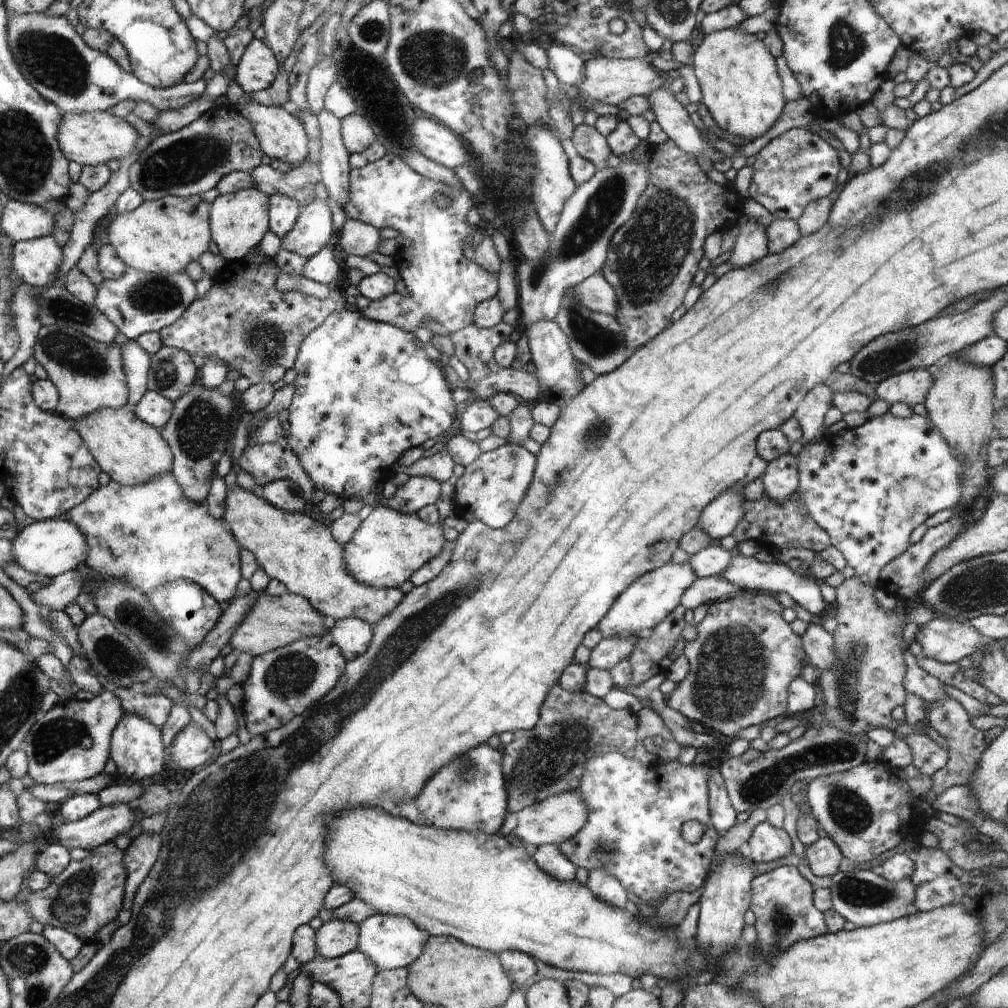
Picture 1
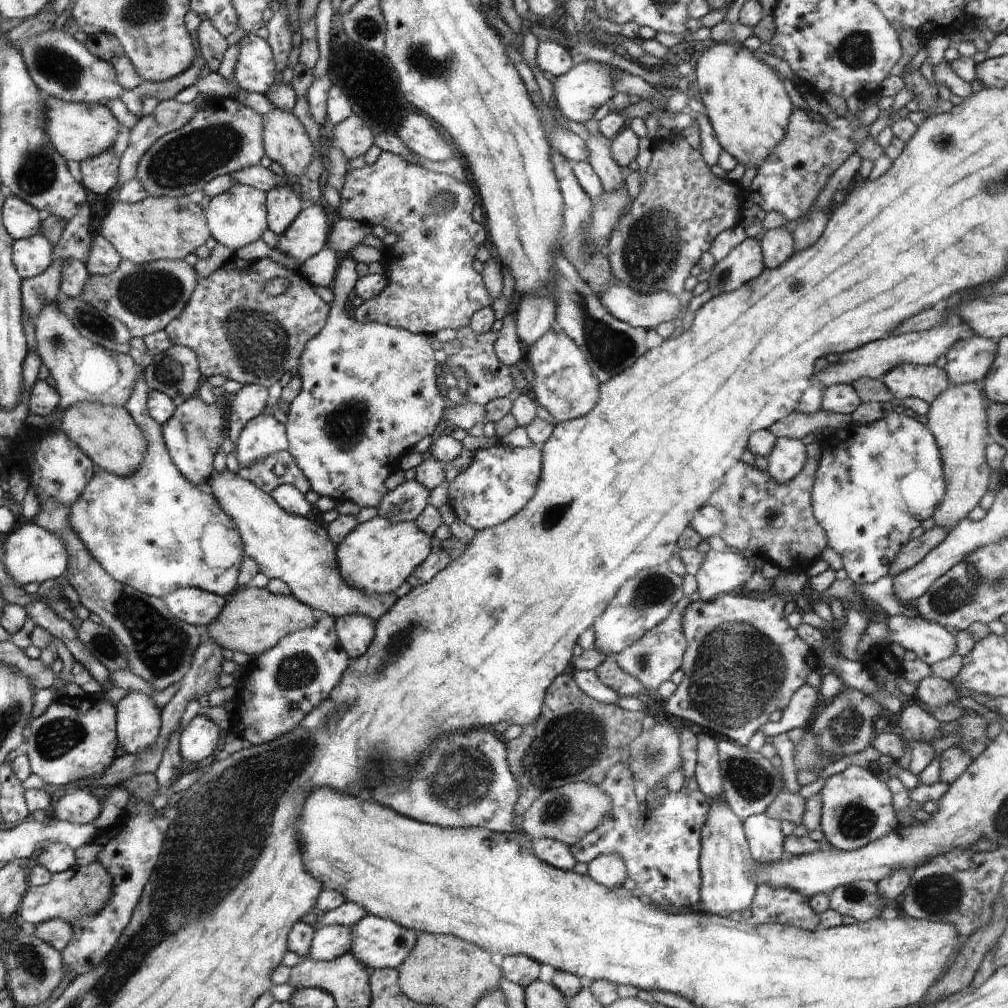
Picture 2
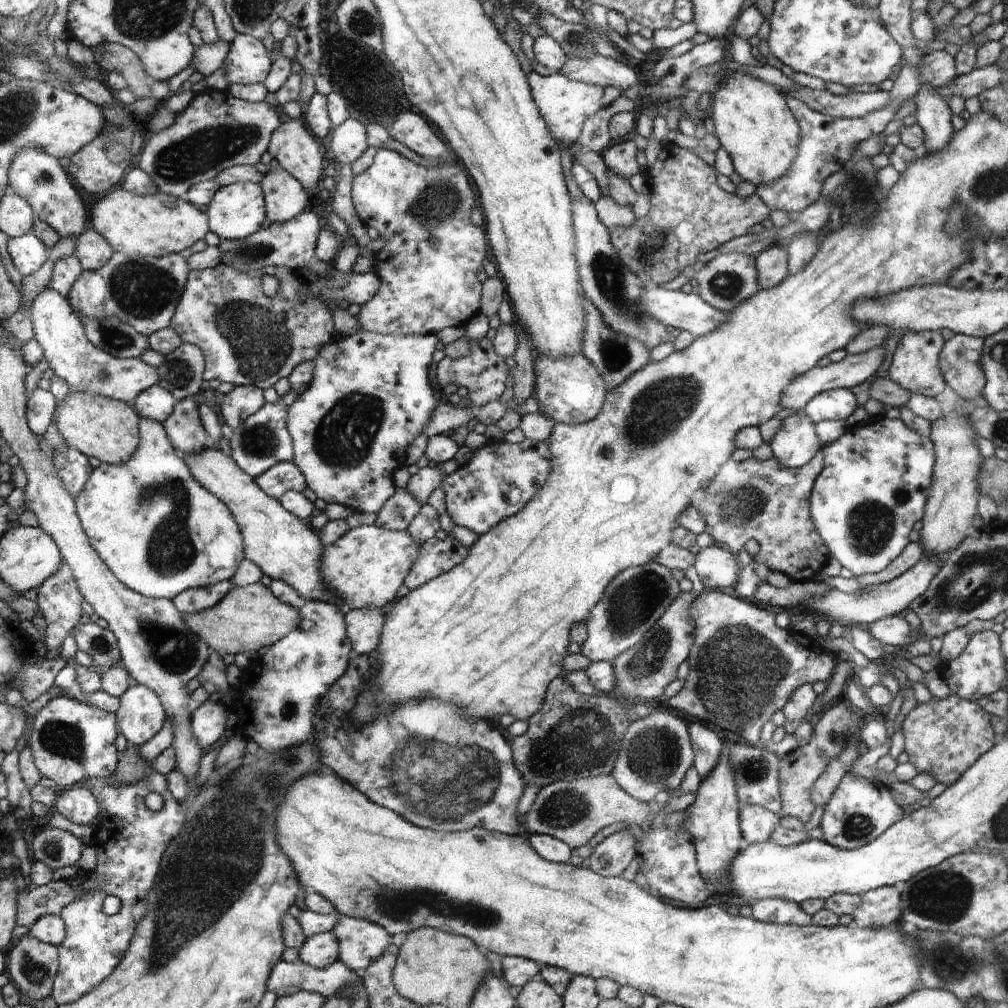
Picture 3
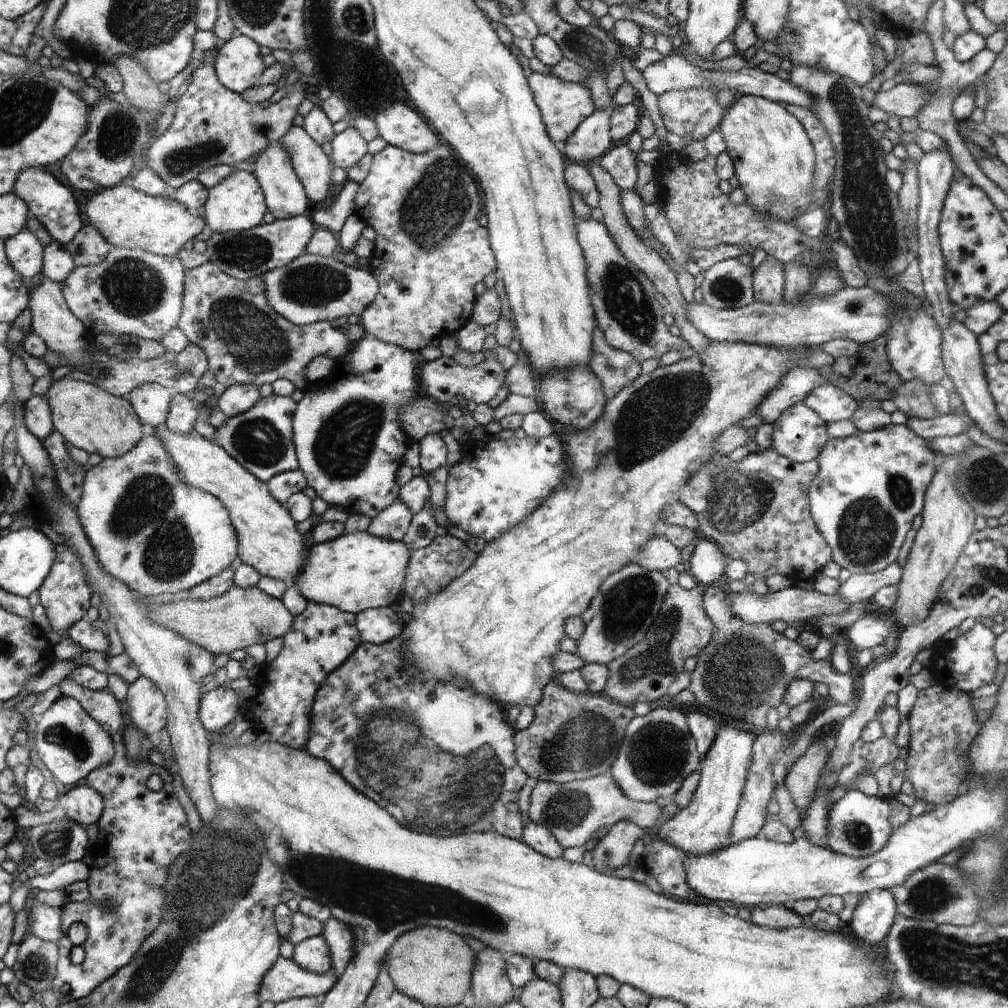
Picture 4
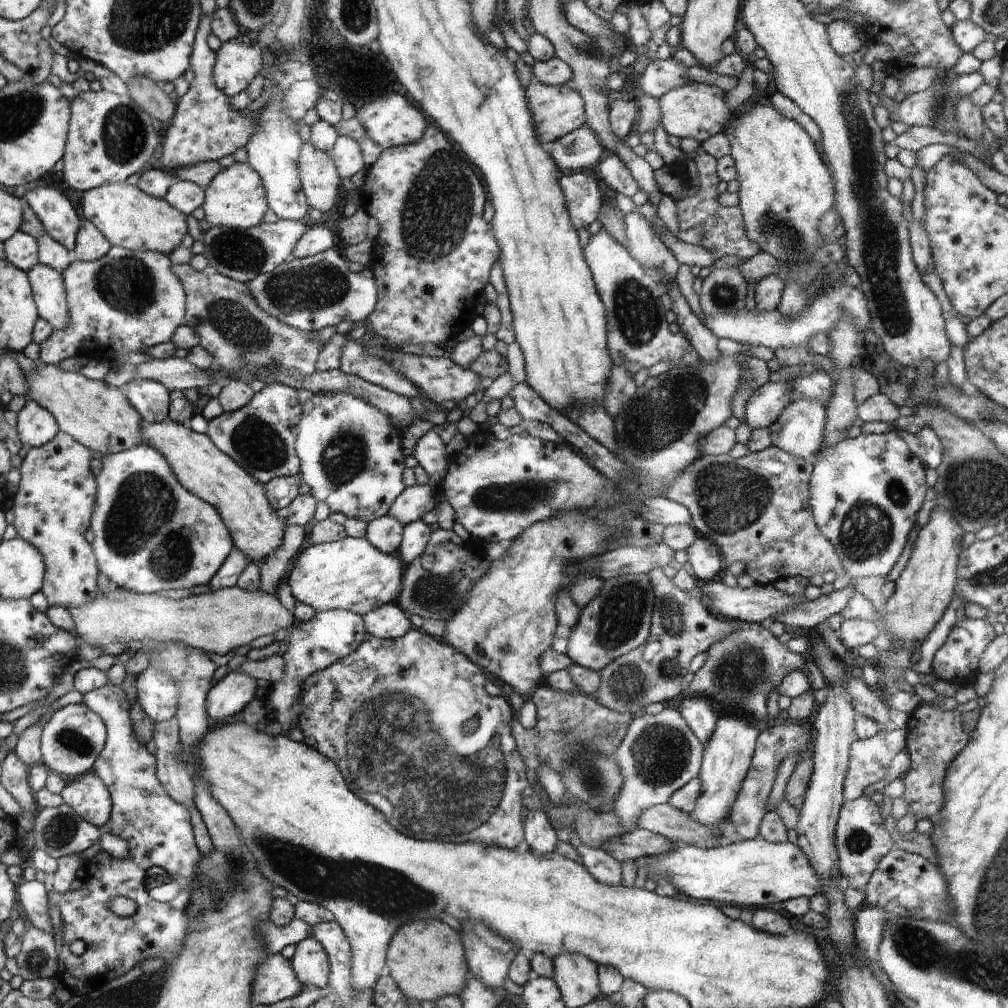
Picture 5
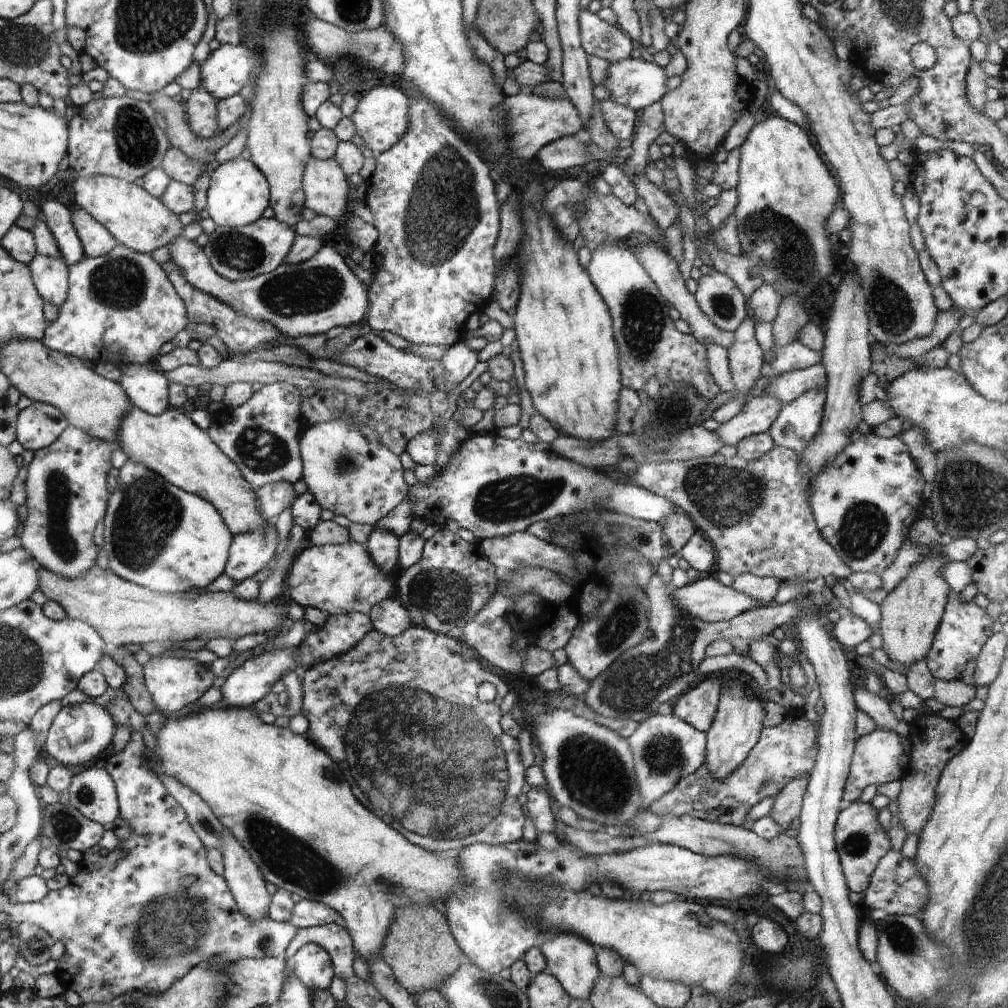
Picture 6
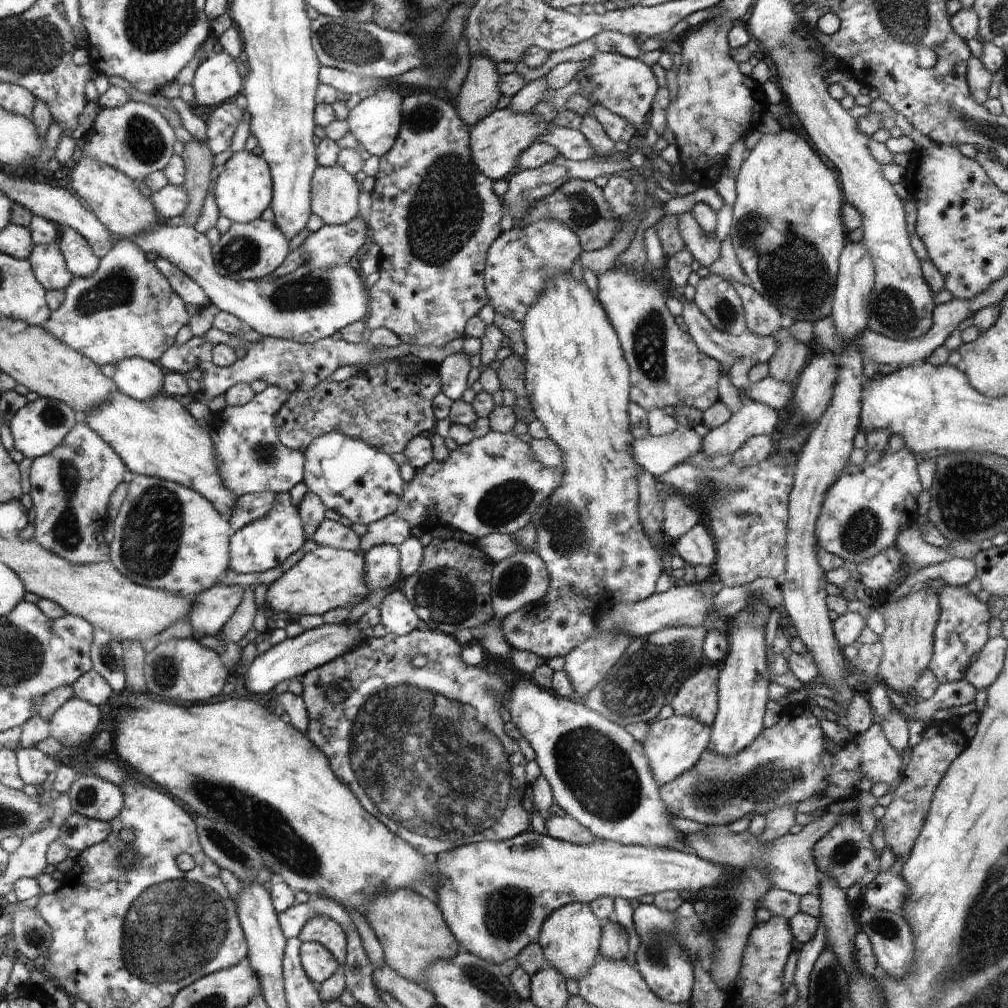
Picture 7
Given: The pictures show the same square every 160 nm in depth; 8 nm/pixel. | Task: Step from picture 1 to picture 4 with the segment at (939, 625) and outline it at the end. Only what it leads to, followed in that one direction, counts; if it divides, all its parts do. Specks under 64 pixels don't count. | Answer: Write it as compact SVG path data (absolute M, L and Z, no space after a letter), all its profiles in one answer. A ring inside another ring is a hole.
M866 612L847 630L848 642L854 652L883 644L890 632L889 626Z

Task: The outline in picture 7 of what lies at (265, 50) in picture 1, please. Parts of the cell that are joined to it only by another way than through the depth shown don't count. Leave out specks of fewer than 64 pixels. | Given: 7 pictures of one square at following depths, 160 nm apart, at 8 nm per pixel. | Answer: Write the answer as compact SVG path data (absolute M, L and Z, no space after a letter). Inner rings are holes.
M220 52L210 55L196 69L190 84L196 109L212 109L242 93L242 80L230 58Z

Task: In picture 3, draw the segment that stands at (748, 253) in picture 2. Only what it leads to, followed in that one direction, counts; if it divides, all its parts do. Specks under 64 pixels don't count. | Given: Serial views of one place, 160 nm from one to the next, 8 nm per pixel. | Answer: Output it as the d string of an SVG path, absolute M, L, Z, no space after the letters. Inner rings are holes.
M722 253L708 261L693 278L698 282L699 297L721 311L732 311L740 303L759 291L757 268L754 258L738 253Z

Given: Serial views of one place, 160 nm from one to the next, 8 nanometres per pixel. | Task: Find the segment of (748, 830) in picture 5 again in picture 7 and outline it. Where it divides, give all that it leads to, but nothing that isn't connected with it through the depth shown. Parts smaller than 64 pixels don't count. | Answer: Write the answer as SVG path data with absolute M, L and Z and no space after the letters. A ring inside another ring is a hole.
M806 709L803 715L799 716L790 716L788 714L784 714L779 721L768 728L764 727L762 732L755 738L755 741L749 747L746 747L743 751L737 752L734 756L723 757L720 753L716 753L711 749L707 749L700 755L699 761L696 762L695 766L690 770L686 771L684 774L681 774L678 778L674 779L670 783L663 784L662 788L662 797L664 804L667 805L668 812L671 816L675 816L680 819L688 819L700 824L703 824L707 827L713 827L718 825L729 825L734 821L740 820L743 816L746 815L758 815L758 814L766 814L770 808L774 808L776 806L784 805L797 805L799 802L808 800L810 797L814 795L820 795L823 797L827 797L831 802L840 801L842 799L846 799L847 796L852 794L862 778L868 778L872 780L874 783L886 783L892 784L894 780L900 775L900 768L902 768L902 756L897 753L897 750L888 742L888 739L885 737L883 728L876 722L873 721L872 726L861 736L857 738L853 738L847 744L842 746L842 749L839 750L837 754L830 754L824 747L824 731L822 731L822 727L820 727L819 720L816 716L810 711L810 709Z

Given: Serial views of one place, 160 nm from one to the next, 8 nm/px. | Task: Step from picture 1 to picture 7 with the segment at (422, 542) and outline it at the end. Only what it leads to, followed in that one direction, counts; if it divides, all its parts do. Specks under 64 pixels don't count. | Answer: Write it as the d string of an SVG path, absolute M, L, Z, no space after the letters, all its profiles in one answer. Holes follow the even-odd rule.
M318 547L314 551L307 552L292 568L267 586L266 604L273 615L286 614L288 620L297 620L304 614L320 614L337 608L349 608L354 606L354 594L356 604L368 594L365 574L365 555L362 551L349 551L346 549L334 549L333 547Z

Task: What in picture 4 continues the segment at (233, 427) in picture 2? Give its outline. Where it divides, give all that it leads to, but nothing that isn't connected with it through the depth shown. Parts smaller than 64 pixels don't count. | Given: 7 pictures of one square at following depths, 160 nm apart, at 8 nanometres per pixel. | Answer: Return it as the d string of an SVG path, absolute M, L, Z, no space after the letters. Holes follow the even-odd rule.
M236 383L226 387L217 406L227 417L233 417L250 410L260 399L257 386Z

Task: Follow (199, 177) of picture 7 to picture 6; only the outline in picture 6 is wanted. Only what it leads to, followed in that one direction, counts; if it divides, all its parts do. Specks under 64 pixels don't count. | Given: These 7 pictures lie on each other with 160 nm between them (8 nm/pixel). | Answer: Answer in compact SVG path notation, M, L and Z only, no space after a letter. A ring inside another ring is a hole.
M162 92L150 94L153 107L167 120L168 136L172 146L181 150L188 158L194 159L204 165L214 160L214 156L222 146L227 145L238 133L244 122L239 117L236 124L229 126L224 132L209 139L199 137L187 121L186 111L179 98L167 97ZM241 123L241 124L240 124Z

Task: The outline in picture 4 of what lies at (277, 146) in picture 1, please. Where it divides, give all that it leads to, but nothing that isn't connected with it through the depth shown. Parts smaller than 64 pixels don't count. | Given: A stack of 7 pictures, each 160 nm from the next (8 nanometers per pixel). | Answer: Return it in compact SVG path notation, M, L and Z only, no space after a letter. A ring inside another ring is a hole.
M292 126L291 130L280 140L291 155L295 172L306 189L308 198L322 202L328 194L330 182L330 160L316 140L303 127Z

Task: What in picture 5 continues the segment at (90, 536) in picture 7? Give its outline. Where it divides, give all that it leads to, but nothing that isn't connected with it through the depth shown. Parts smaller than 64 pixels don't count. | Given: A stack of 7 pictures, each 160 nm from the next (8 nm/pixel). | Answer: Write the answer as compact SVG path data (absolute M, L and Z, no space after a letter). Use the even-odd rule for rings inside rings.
M60 431L54 439L39 447L29 447L26 457L22 459L21 480L17 493L14 494L15 520L17 536L28 544L35 546L42 554L46 564L46 578L43 579L43 593L50 605L58 605L68 610L87 606L95 598L96 578L98 578L98 560L94 558L92 545L86 542L84 534L76 530L88 530L90 516L94 515L96 502L96 481L90 462L92 449L80 444L75 437Z

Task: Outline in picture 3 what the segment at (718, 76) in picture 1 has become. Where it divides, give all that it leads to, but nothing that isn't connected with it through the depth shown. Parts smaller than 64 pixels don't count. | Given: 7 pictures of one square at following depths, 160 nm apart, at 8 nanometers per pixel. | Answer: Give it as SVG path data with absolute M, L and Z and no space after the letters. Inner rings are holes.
M745 73L722 78L721 88L712 93L708 113L713 118L716 137L732 159L734 170L743 181L772 184L792 166L799 147L799 124L788 108L779 87Z

